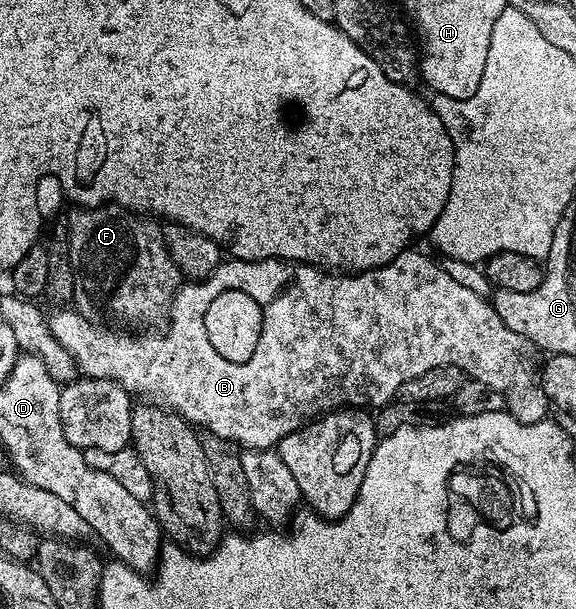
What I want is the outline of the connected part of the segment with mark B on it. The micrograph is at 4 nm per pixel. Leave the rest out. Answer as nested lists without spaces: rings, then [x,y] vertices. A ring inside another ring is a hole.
[[[407,249],[401,251],[397,257],[392,260],[388,265],[383,267],[377,267],[371,271],[359,271],[357,273],[335,273],[332,271],[325,270],[321,267],[312,267],[309,265],[295,265],[289,261],[283,261],[280,259],[261,259],[260,261],[244,261],[243,259],[235,259],[233,257],[227,258],[225,261],[218,266],[215,271],[207,279],[200,279],[197,281],[186,281],[179,286],[178,290],[174,293],[174,302],[169,304],[168,312],[170,311],[170,328],[167,329],[163,335],[129,335],[126,331],[113,331],[110,327],[97,327],[93,318],[87,317],[77,309],[58,309],[53,316],[49,316],[48,322],[50,324],[50,332],[56,337],[56,341],[60,341],[60,345],[64,345],[64,349],[68,349],[68,353],[74,359],[74,365],[78,368],[79,372],[87,379],[111,379],[113,383],[119,383],[125,391],[129,391],[131,396],[134,397],[145,397],[147,400],[153,401],[160,407],[167,407],[170,411],[175,411],[177,415],[182,415],[189,421],[195,428],[201,429],[203,432],[215,435],[216,437],[224,437],[228,441],[237,443],[239,447],[243,449],[249,449],[252,451],[268,451],[277,448],[278,443],[284,437],[288,437],[288,433],[298,431],[300,428],[306,426],[306,424],[312,422],[323,415],[329,415],[331,411],[337,411],[339,409],[377,409],[379,407],[385,407],[387,403],[391,402],[397,396],[399,389],[404,386],[408,381],[412,381],[420,373],[428,373],[428,369],[433,369],[437,366],[452,365],[456,366],[463,376],[480,381],[480,385],[489,385],[491,389],[496,389],[496,393],[500,393],[506,399],[506,410],[511,412],[517,412],[517,415],[521,415],[524,420],[538,419],[539,416],[543,416],[548,411],[548,400],[544,389],[542,388],[542,376],[540,374],[540,356],[539,348],[535,347],[534,342],[528,337],[524,337],[520,333],[515,333],[514,330],[508,329],[508,325],[504,325],[504,321],[500,321],[495,304],[487,301],[485,298],[478,296],[476,293],[472,293],[471,289],[467,289],[465,286],[460,285],[455,278],[450,277],[445,271],[443,264],[437,259],[429,259],[426,255],[421,255],[420,252],[414,251],[415,249]]]

